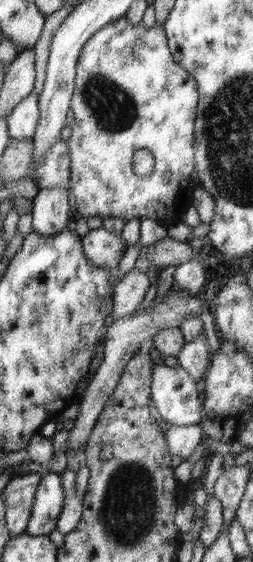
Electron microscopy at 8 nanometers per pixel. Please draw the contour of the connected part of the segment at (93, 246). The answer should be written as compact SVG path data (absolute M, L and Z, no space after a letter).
M91 229L83 236L83 249L91 263L107 270L116 271L120 265L121 253L126 249L121 234L104 229Z

